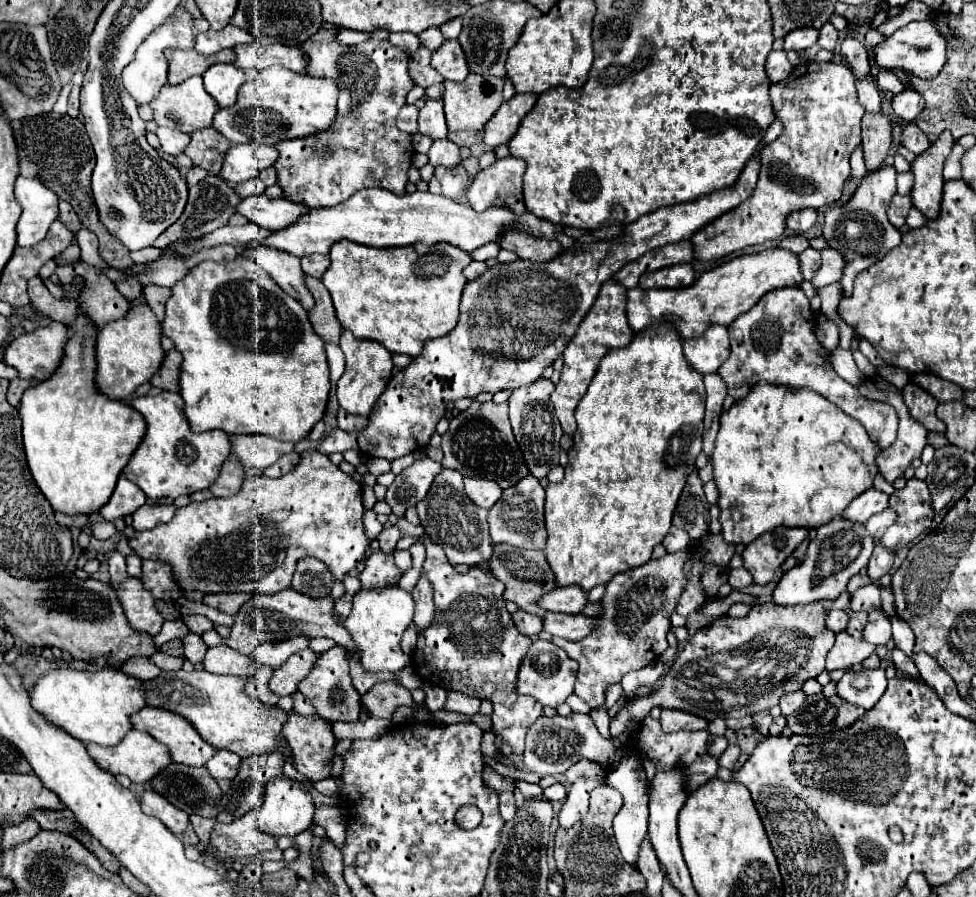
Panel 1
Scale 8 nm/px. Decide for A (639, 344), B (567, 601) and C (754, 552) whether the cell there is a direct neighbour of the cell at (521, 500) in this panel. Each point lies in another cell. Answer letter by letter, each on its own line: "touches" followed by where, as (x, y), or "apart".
A: touches (544, 519)
B: apart
C: apart

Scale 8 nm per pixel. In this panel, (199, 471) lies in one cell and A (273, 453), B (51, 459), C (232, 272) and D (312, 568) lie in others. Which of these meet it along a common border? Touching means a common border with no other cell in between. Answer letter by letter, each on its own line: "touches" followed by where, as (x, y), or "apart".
A: touches (229, 443)
B: touches (141, 438)
C: touches (189, 424)
D: apart

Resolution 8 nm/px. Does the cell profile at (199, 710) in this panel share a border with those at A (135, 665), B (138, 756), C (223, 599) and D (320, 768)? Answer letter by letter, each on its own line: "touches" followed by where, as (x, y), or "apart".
A: touches (152, 677)
B: apart
C: apart
D: touches (283, 724)

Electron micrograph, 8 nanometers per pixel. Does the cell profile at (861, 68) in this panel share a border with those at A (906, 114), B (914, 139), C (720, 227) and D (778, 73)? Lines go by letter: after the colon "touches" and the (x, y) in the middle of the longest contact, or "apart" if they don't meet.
A: apart
B: apart
C: touches (852, 73)
D: apart

